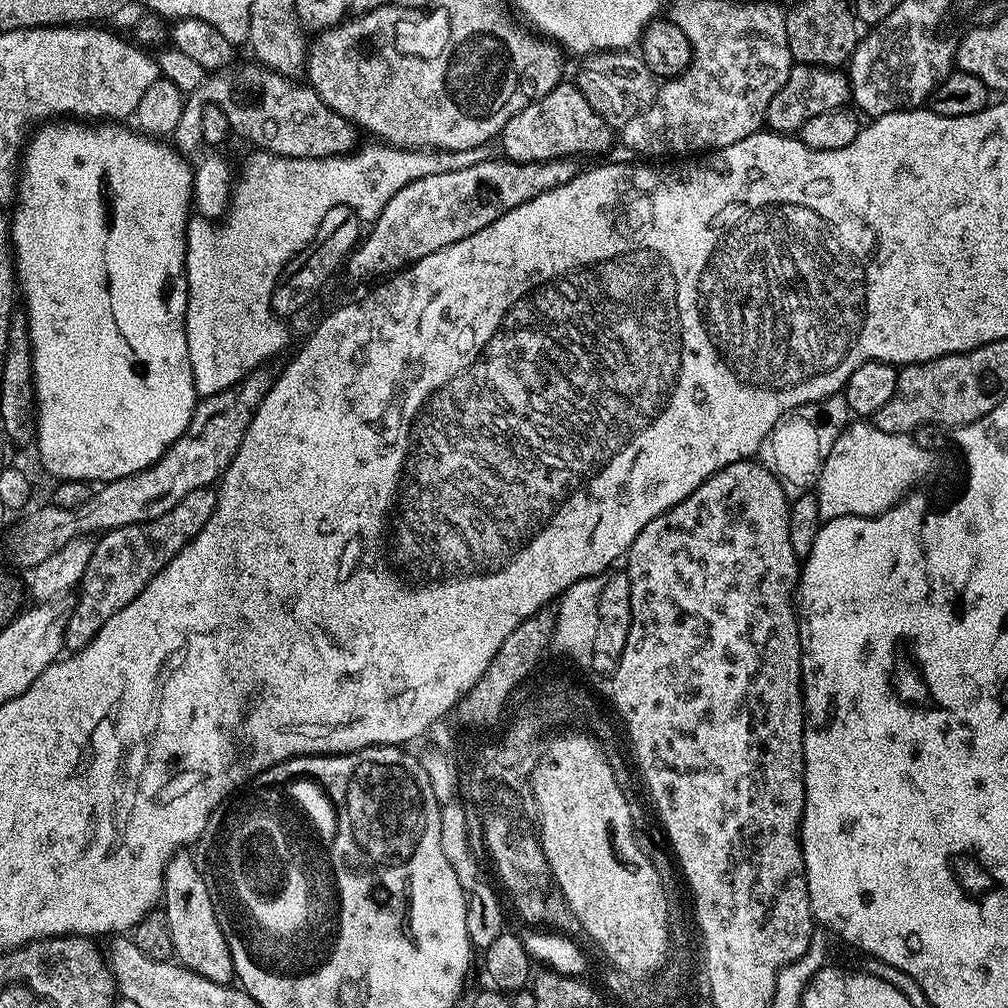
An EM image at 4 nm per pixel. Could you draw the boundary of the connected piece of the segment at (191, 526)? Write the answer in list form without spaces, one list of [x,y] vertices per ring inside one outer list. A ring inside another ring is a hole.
[[[215,487],[190,490],[174,510],[166,510],[166,514],[150,522],[112,528],[96,540],[90,566],[86,566],[86,574],[78,585],[80,600],[78,596],[72,616],[66,622],[64,648],[69,653],[87,649],[95,641],[98,630],[127,604],[135,604],[140,591],[149,587],[160,571],[199,537],[202,526],[206,526],[210,514],[214,514],[216,494]]]

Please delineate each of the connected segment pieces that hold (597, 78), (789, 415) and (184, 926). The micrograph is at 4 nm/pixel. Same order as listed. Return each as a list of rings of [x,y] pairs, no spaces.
[[[609,50],[587,55],[576,72],[574,83],[590,106],[613,130],[623,129],[630,118],[643,112],[656,99],[657,77],[632,50]]]
[[[843,394],[825,396],[823,400],[815,400],[813,404],[799,404],[774,422],[770,434],[760,443],[759,459],[765,468],[769,468],[780,483],[785,486],[808,490],[815,485],[820,468],[826,462],[826,454],[830,454],[830,446],[838,442],[840,435],[850,423],[848,403]]]
[[[188,850],[176,852],[168,859],[168,865],[163,870],[162,910],[170,926],[175,959],[210,982],[231,985],[236,980],[236,971],[234,958],[230,954],[230,940],[224,937],[227,936],[226,929],[218,926],[214,902],[211,901],[203,874],[196,865],[195,855]]]

